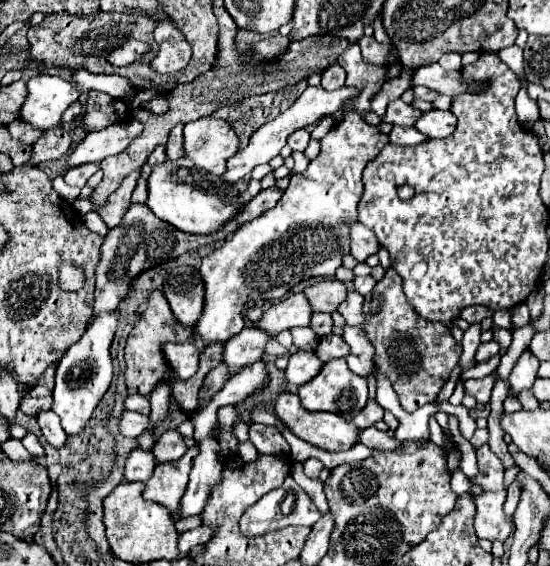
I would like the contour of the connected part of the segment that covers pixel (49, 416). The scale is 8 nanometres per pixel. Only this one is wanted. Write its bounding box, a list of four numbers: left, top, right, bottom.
[37,410,65,448]

